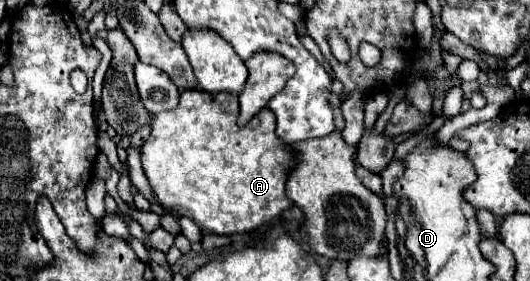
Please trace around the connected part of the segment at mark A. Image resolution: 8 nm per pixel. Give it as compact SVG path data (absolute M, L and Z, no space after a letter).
M183 90L179 104L173 110L151 118L151 134L141 146L141 164L157 202L189 216L201 230L223 236L247 234L269 226L293 206L285 194L293 154L275 134L275 114L269 108L263 108L243 128L237 126L237 116L237 94L201 94L201 90Z

